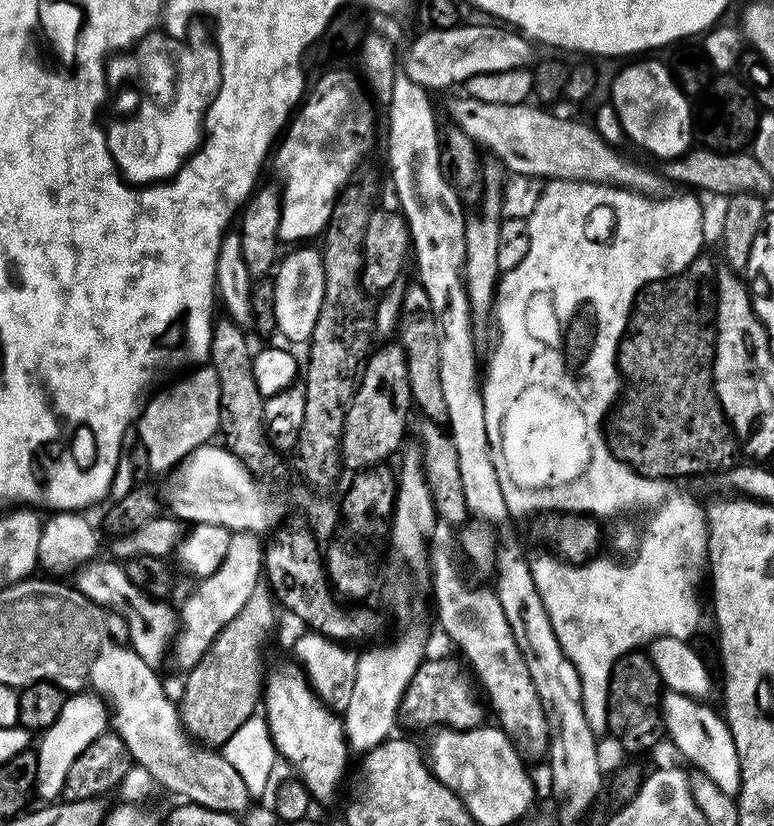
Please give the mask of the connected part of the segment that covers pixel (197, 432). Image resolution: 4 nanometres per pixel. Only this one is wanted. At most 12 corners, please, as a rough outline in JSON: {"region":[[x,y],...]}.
{"region":[[211,366],[159,389],[140,413],[140,444],[171,473],[220,430]]}

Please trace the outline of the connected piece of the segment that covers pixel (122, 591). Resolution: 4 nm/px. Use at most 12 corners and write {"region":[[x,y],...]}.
{"region":[[97,558],[75,587],[128,623],[128,640],[159,669],[178,632],[178,612]]}

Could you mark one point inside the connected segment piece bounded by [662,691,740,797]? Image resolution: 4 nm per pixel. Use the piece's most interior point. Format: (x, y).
(702, 735)

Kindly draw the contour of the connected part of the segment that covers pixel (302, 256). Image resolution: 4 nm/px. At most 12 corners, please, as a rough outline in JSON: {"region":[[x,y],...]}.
{"region":[[296,246],[275,269],[272,316],[307,345],[326,294],[319,247]]}

